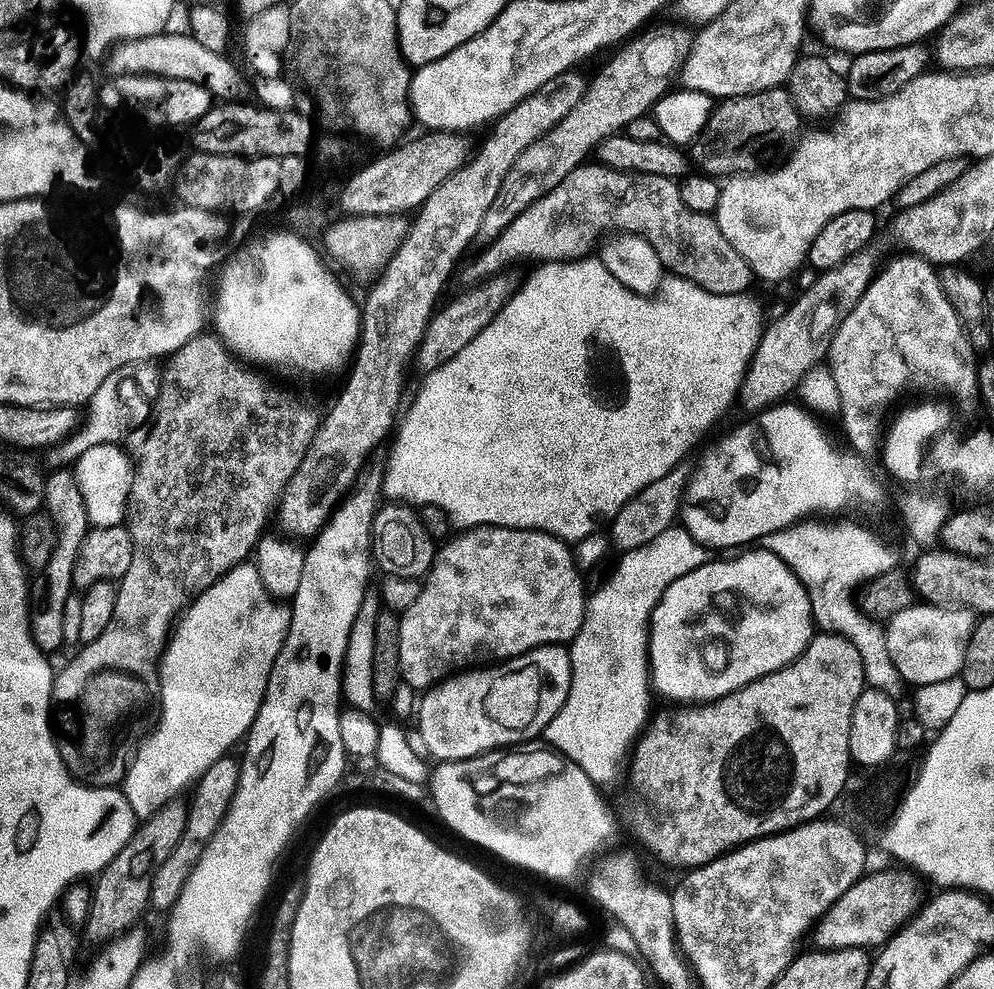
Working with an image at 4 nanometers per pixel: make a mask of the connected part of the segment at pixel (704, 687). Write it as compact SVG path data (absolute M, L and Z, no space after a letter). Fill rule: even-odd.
M763 548L747 552L736 560L716 560L686 574L670 586L656 608L650 624L649 661L651 685L658 696L682 706L712 703L790 666L812 645L818 629L808 588L773 552Z

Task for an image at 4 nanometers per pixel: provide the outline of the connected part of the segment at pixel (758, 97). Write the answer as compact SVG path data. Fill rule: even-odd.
M787 87L766 90L748 97L725 99L712 113L707 139L697 143L691 149L690 156L693 161L696 159L696 164L700 167L697 169L706 176L751 176L771 165L768 164L771 160L779 161L795 149L802 136L800 123L800 111Z

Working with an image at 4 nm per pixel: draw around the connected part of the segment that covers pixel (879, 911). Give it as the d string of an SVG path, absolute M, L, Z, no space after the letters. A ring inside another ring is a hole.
M874 872L853 886L817 924L812 939L819 951L880 948L915 919L924 902L919 882L904 872Z

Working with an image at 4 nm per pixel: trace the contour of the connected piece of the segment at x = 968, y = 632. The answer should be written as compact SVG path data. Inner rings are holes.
M923 602L914 603L894 617L886 628L888 653L905 685L946 683L959 677L977 623L976 613L965 608L936 608Z

